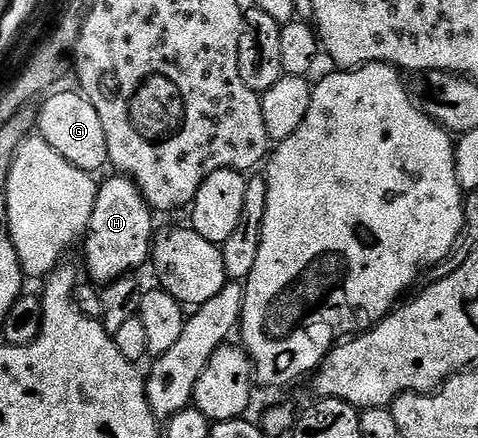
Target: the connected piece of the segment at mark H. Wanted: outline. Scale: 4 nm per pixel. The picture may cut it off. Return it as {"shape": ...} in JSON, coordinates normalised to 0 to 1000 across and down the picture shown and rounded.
{"shape":[[[232,397],[199,434],[195,489],[172,550],[174,589],[182,598],[188,646],[201,653],[234,648],[257,630],[289,623],[289,612],[316,591],[328,537],[326,486],[303,461],[295,434],[266,402]]]}

